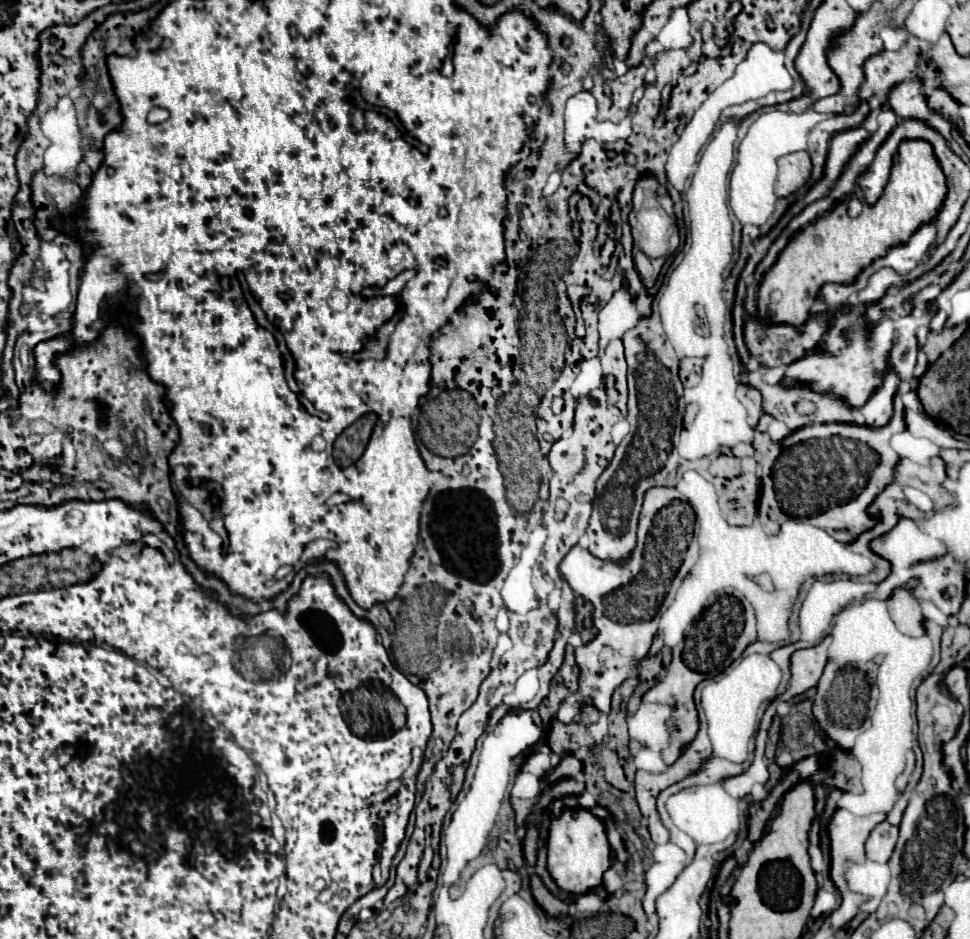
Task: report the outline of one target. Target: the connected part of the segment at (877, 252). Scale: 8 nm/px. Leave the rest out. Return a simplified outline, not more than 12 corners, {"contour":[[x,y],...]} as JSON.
{"contour":[[902,140],[876,204],[804,226],[758,290],[768,324],[804,324],[826,282],[852,282],[932,222],[946,178]]}

